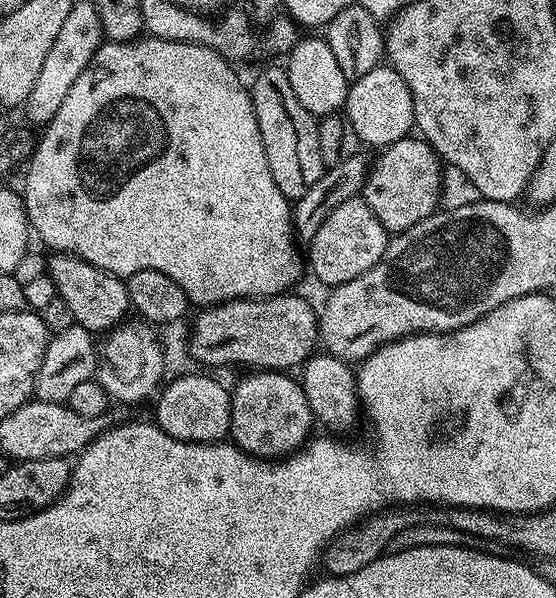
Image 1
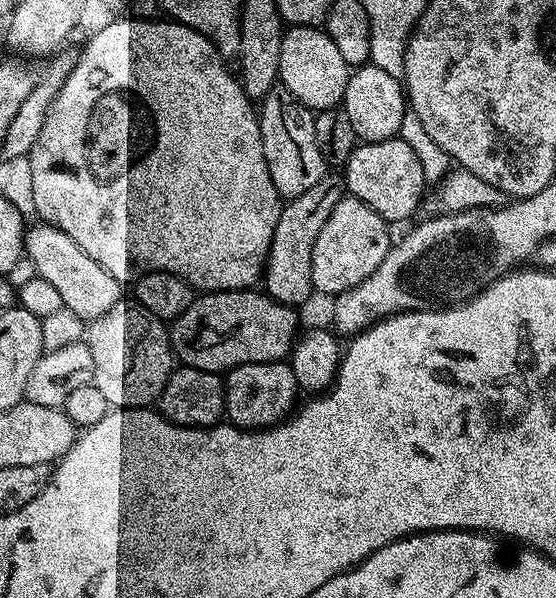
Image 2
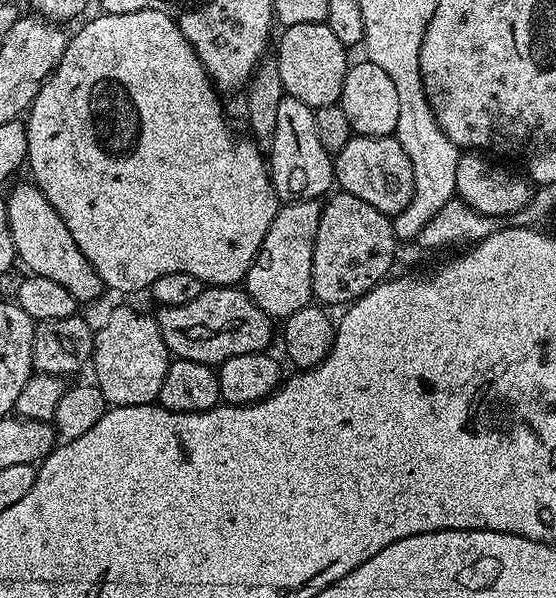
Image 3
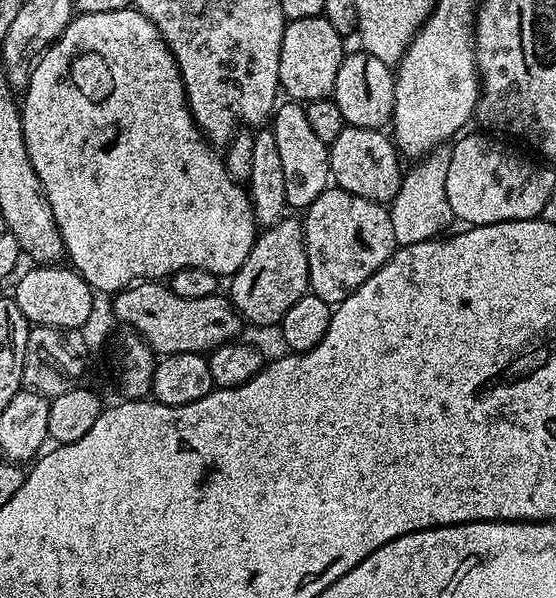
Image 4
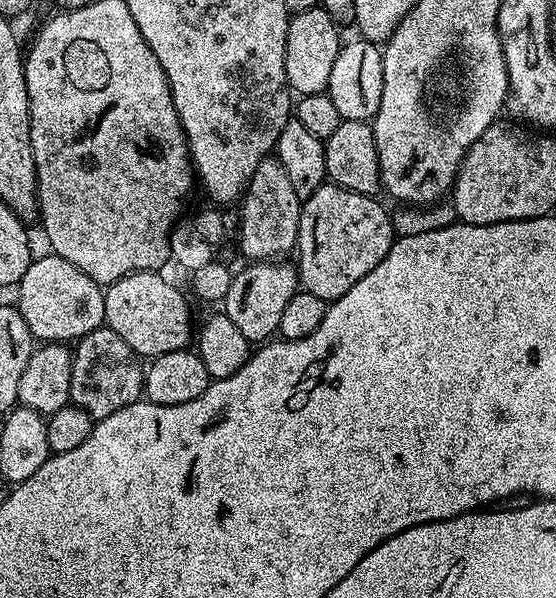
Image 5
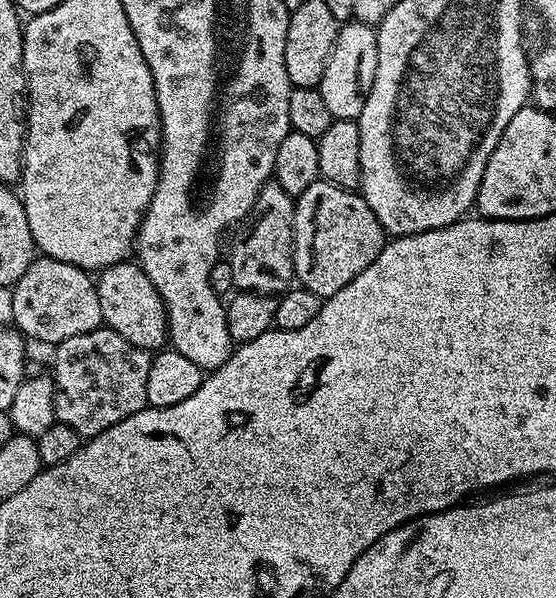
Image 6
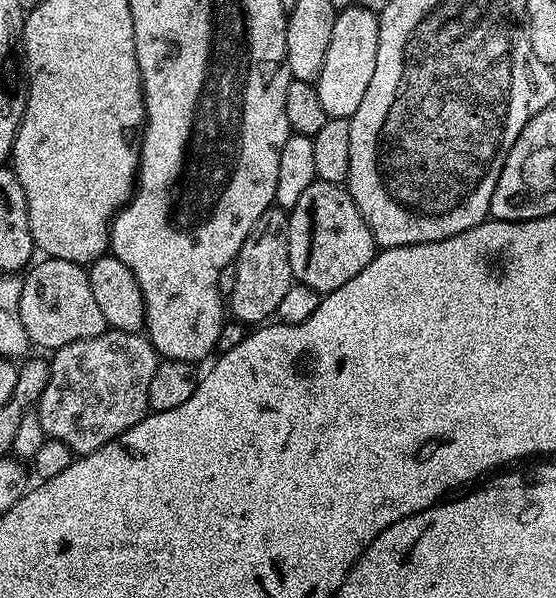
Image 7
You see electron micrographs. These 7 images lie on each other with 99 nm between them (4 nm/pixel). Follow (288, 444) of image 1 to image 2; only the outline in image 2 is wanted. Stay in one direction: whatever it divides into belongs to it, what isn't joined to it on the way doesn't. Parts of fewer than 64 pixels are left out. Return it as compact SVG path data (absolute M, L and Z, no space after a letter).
M250 362L231 368L223 377L224 410L227 419L241 430L259 430L279 424L297 407L298 385L292 373L291 363Z

